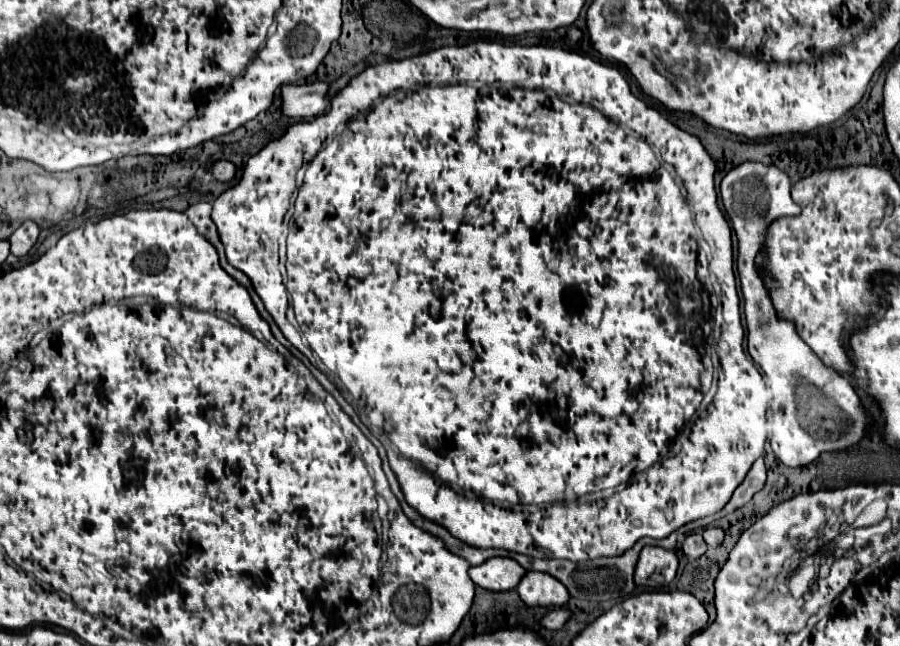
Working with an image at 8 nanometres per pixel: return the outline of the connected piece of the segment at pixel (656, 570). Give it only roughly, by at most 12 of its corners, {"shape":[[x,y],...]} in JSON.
{"shape":[[644,546],[634,580],[668,586],[676,578],[672,550]]}

